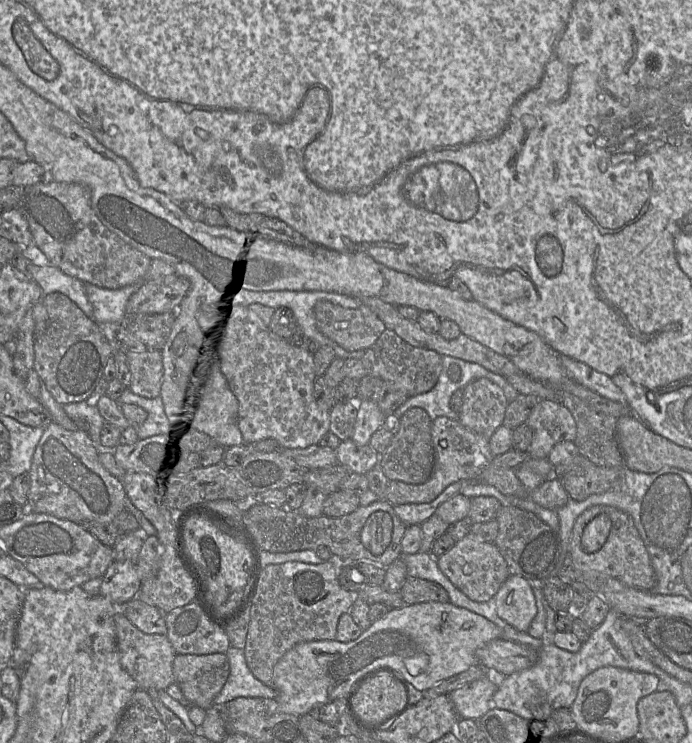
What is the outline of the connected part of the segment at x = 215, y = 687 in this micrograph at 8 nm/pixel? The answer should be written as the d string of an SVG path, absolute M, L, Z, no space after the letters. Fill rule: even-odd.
M226 653L176 654L172 667L174 682L189 705L203 709L213 705L230 672Z

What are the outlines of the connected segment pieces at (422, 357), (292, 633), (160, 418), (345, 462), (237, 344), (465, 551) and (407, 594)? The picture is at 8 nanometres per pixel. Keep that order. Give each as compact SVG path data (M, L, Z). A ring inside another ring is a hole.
M387 328L377 341L365 350L361 361L367 374L386 383L388 392L401 392L409 397L430 391L442 371L442 356L439 353L432 349L415 347Z
M338 561L320 564L285 562L270 564L262 569L256 595L250 607L250 625L244 648L247 665L253 675L266 686L275 689L273 668L295 645L316 640L336 640L338 622L342 614L350 611L356 593L344 589L338 580Z
M126 387L117 402L119 404L135 404L147 412L147 418L143 423L132 425L135 426L139 439L171 432L173 429L172 421L165 414L161 396L145 398L134 394Z
M352 439L341 441L336 449L337 461L350 472L366 475L377 464L380 464L380 454L369 444L358 446Z
M237 309L225 311L220 323L213 329L213 333L219 347L219 372L220 377L227 384L229 389L238 400L237 424L242 434L244 444L252 444L264 439L276 440L282 448L298 449L307 448L314 444L319 444L321 438L330 431L330 409L321 407L314 398L314 382L316 380L316 370L314 356L306 349L289 344L287 341L276 337L269 328L264 327L253 314L247 309Z
M473 532L457 541L452 549L437 559L437 563L451 583L476 602L492 599L510 576L507 563L494 542L485 542Z
M407 577L400 593L406 605L426 602L450 602L448 593L441 585L416 577Z

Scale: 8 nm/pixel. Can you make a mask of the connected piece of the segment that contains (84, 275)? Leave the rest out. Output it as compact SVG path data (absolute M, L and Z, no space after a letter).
M43 180L23 188L16 209L27 220L33 243L65 274L101 288L119 289L140 283L151 259L109 230L91 206L91 191L80 183Z

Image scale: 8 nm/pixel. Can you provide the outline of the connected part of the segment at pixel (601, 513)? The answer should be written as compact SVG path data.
M592 506L576 519L569 555L571 568L581 575L614 578L628 587L643 591L651 591L657 583L649 553L632 517L612 506Z

